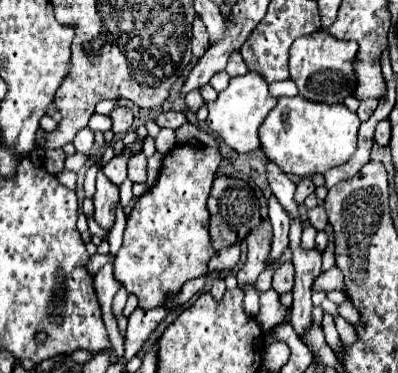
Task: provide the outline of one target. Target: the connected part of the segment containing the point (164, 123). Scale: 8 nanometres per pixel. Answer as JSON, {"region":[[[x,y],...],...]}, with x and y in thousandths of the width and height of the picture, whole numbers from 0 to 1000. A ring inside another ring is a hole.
{"region":[[[415,300],[415,306],[399,306],[394,322],[389,322],[405,343],[455,343],[465,327],[470,327],[470,311],[460,300]]]}

